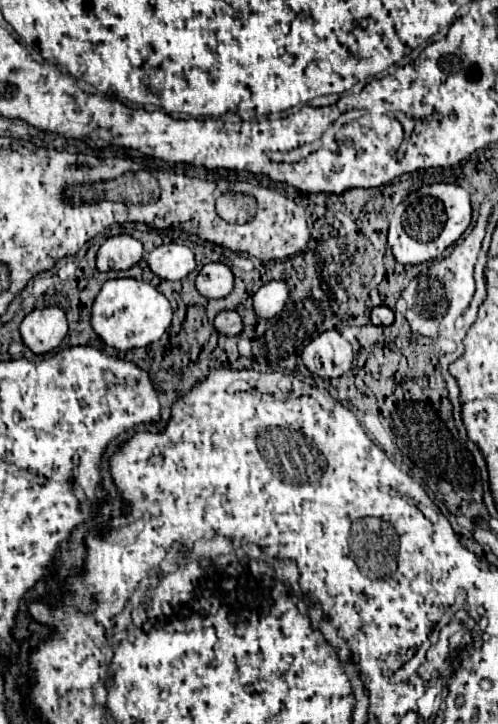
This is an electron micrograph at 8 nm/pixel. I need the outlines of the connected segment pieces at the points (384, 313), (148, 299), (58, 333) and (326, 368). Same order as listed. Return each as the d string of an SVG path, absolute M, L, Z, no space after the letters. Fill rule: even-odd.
M380 305L380 307L372 309L370 319L374 325L392 325L394 323L394 311L386 305Z
M110 279L102 285L92 307L92 329L110 347L118 351L148 347L158 343L172 323L172 307L168 299L150 283L136 279Z
M60 307L34 309L20 323L22 341L36 355L54 351L62 343L66 333L68 333L68 323Z
M324 331L302 351L304 365L320 377L342 377L354 361L350 343L338 331Z

